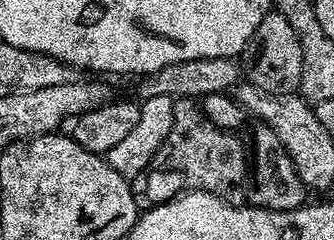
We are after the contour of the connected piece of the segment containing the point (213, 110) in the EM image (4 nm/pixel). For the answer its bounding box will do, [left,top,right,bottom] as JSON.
[202,92,310,211]

